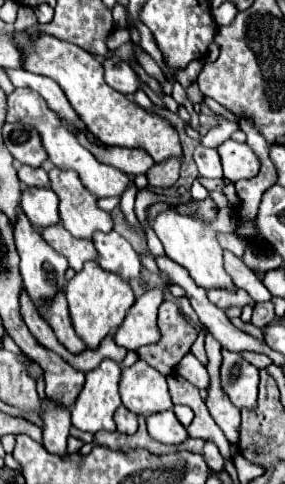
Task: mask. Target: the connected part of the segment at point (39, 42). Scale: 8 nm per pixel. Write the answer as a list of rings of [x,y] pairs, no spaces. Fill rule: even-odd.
[[[23,32],[17,34],[17,44],[25,52],[25,70],[33,74],[47,76],[55,80],[61,90],[65,92],[69,104],[87,126],[87,130],[99,140],[109,146],[123,146],[123,148],[141,148],[145,150],[157,164],[165,162],[167,158],[183,158],[181,142],[177,130],[171,126],[169,120],[159,116],[157,112],[149,112],[129,100],[125,94],[113,90],[105,82],[103,64],[83,48],[57,40],[53,36],[37,36],[27,38]]]

